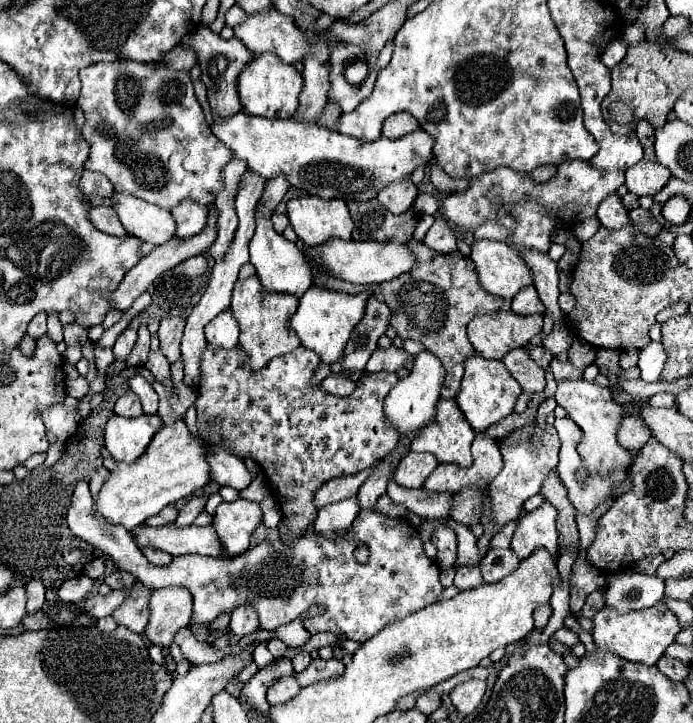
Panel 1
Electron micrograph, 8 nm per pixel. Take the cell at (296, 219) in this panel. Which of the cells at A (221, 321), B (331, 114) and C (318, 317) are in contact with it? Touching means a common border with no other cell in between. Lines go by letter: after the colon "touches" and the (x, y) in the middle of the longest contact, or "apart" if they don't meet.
A: apart
B: apart
C: apart

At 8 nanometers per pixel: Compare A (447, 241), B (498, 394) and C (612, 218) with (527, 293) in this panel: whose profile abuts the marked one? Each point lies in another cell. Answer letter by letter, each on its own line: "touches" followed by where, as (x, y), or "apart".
A: apart
B: apart
C: apart

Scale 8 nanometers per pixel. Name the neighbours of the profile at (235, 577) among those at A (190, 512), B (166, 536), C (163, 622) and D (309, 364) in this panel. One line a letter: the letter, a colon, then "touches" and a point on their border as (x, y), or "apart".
A: apart
B: touches (202, 555)
C: touches (187, 590)
D: touches (294, 539)

